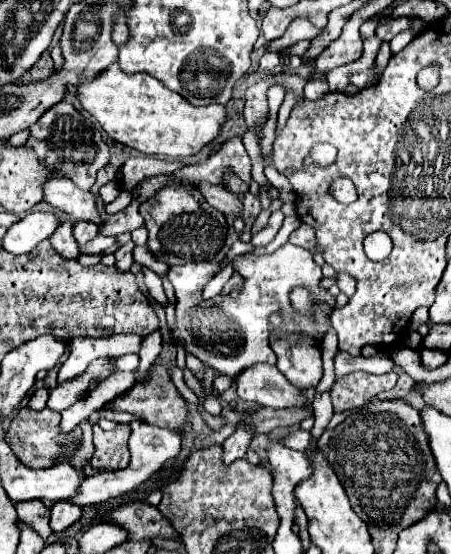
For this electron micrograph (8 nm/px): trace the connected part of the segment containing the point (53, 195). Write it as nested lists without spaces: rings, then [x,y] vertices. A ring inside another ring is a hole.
[[[50,179],[44,185],[44,201],[74,219],[92,221],[98,225],[98,233],[102,233],[104,219],[98,217],[96,197],[92,191],[78,189],[70,179]]]

